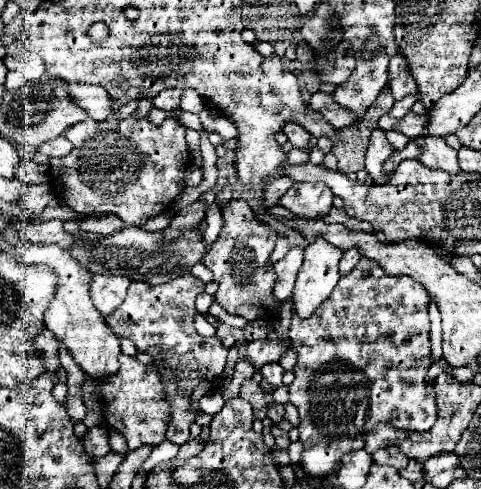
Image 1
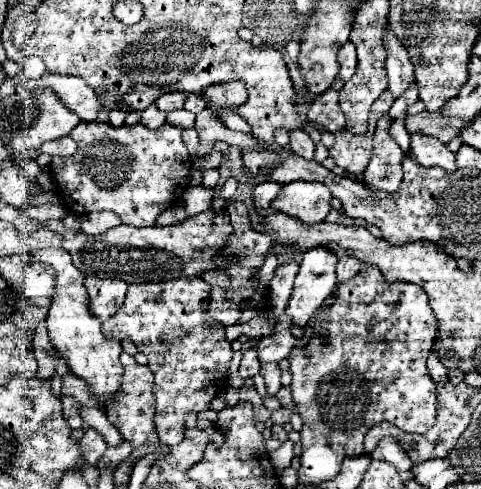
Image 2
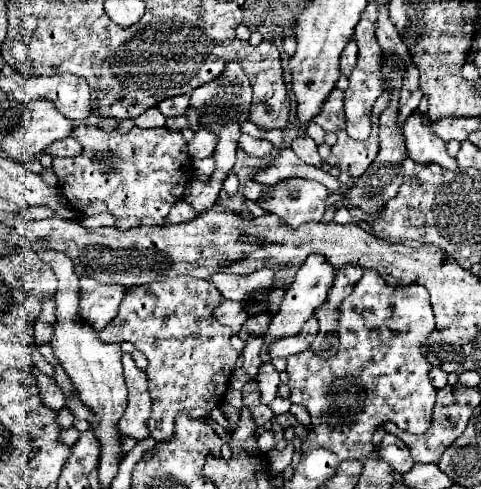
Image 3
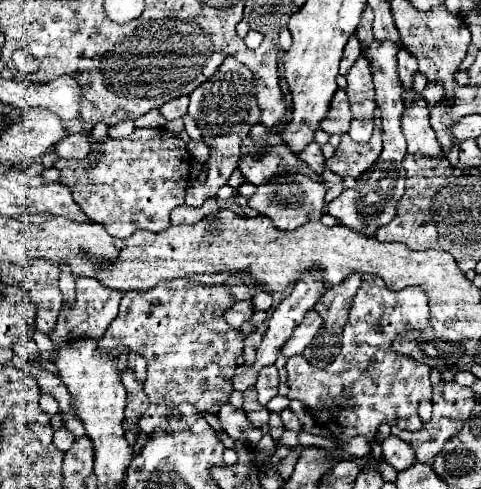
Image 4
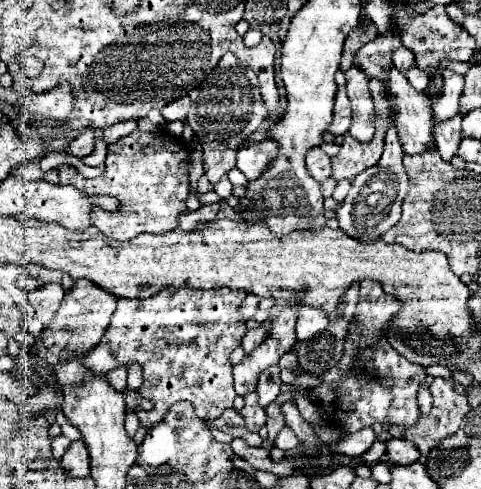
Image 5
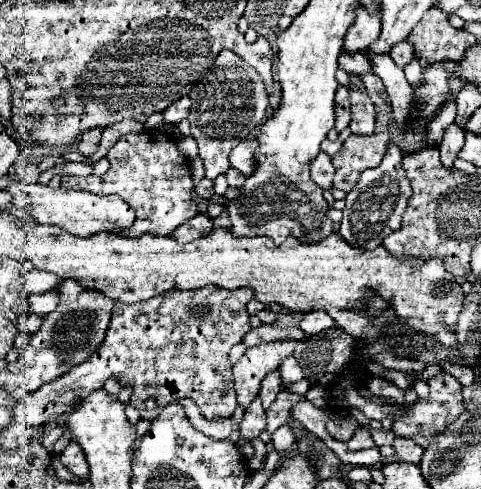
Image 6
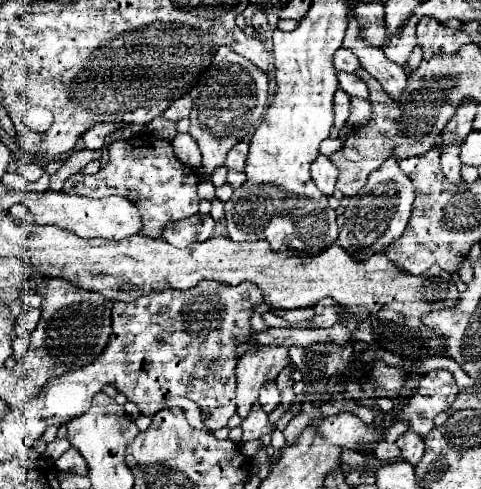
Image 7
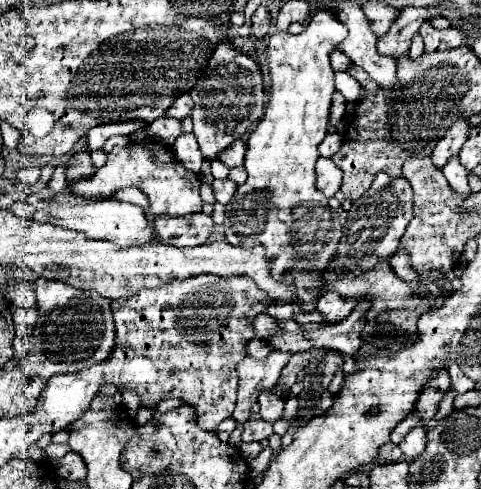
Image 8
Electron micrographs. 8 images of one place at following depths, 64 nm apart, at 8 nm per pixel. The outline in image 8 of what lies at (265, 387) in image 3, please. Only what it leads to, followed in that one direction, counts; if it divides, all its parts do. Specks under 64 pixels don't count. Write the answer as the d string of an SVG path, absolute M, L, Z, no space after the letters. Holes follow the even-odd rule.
M266 390L258 396L258 404L260 404L262 420L268 420L270 424L284 416L284 400L280 396L272 394L270 390Z

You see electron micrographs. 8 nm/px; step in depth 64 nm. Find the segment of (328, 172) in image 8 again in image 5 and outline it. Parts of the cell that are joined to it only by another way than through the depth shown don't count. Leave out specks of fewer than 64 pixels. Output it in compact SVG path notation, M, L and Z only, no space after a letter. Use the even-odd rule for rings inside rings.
M314 148L306 156L306 166L316 182L324 182L326 178L332 176L332 166L330 166L330 156L326 156L320 148Z

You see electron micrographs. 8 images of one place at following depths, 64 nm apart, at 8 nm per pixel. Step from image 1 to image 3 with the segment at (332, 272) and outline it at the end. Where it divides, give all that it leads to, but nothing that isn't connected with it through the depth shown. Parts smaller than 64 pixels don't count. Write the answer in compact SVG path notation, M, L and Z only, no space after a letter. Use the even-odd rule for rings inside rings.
M308 256L308 260L298 268L296 272L296 278L294 278L294 284L288 288L284 300L280 302L280 308L276 312L276 316L272 316L272 322L268 326L268 332L266 332L266 338L264 338L264 346L260 350L260 358L262 362L268 362L270 356L268 356L268 346L272 340L278 340L278 338L286 338L286 336L296 336L298 330L304 326L304 322L314 314L314 310L326 300L326 294L330 290L334 282L334 274L332 274L332 266L328 266L328 262L322 258L322 256Z

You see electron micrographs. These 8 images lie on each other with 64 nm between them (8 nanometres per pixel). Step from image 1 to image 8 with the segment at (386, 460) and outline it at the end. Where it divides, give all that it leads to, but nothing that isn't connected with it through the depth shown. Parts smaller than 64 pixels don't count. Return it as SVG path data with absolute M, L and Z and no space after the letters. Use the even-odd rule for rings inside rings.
M412 428L406 436L404 436L404 440L400 442L400 448L402 448L402 452L404 452L404 460L416 460L422 452L424 452L424 448L426 448L426 434L428 434L428 430L426 428Z

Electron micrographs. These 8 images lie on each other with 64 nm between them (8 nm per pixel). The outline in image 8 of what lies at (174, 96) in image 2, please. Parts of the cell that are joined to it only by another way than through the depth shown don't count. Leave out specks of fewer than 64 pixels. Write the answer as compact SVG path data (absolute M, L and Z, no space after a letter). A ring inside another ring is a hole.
M182 94L182 96L180 96L180 98L176 98L176 102L174 102L174 104L168 108L166 116L170 116L170 118L176 118L176 120L184 120L186 116L190 116L192 108L194 108L194 104L192 104L192 98L190 98L188 94Z

